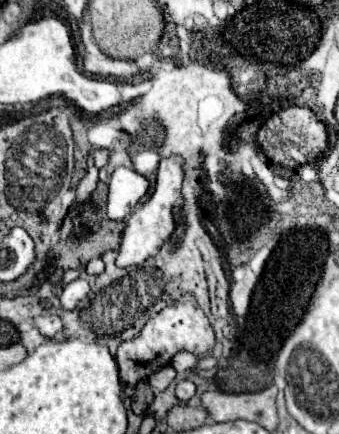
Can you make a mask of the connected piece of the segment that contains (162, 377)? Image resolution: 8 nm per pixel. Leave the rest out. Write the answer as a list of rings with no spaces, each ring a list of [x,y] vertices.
[[[164,366],[162,370],[156,370],[156,372],[148,378],[148,382],[150,382],[150,386],[152,386],[154,392],[164,392],[164,390],[170,386],[170,382],[174,380],[174,376],[176,376],[174,366]]]

